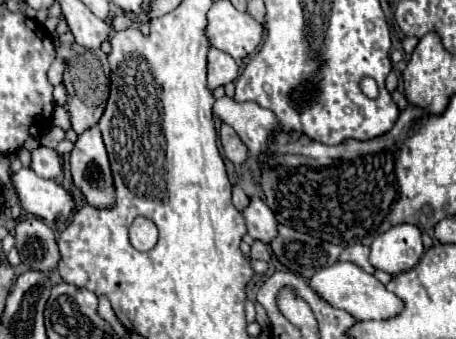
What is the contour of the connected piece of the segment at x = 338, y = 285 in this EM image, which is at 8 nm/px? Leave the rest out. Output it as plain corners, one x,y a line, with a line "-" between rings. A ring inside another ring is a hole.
338,261
328,269
320,269
320,273
310,279
310,287
334,309
344,309
354,319
388,319
402,311
402,301
394,293
386,291
386,287
374,275
362,271
358,265
352,263

